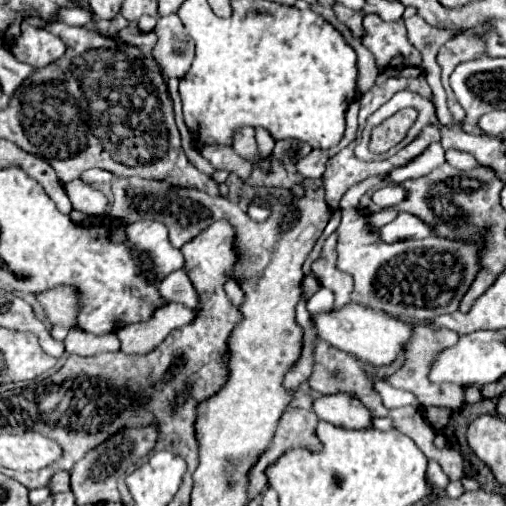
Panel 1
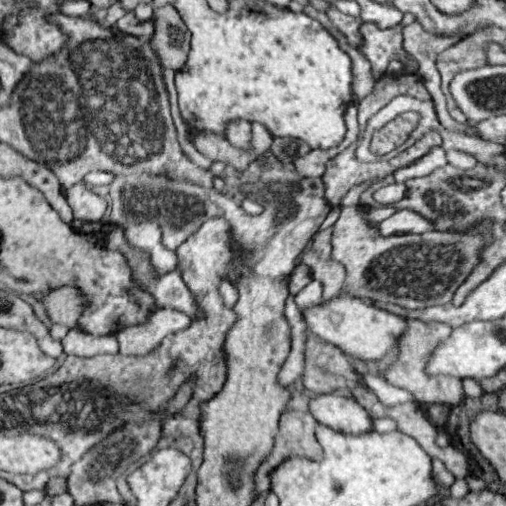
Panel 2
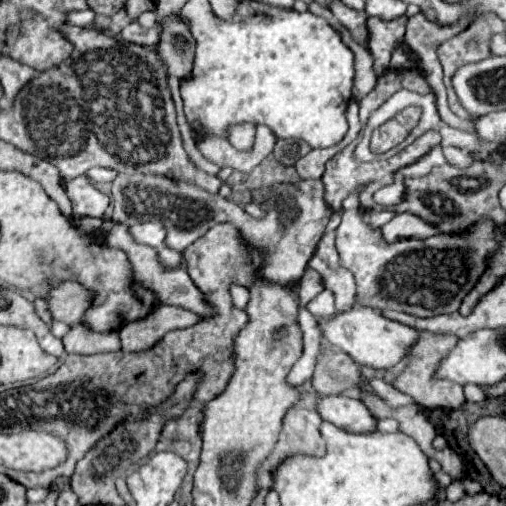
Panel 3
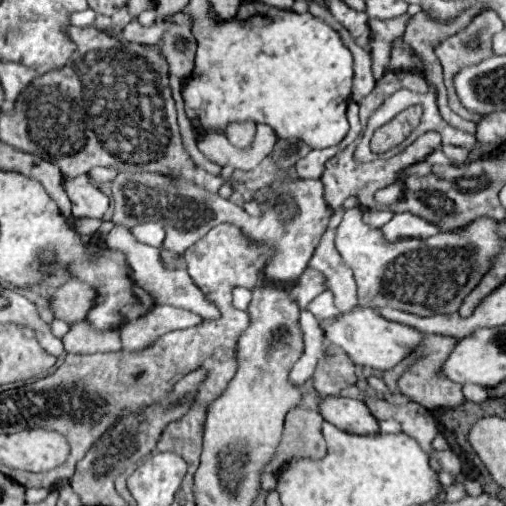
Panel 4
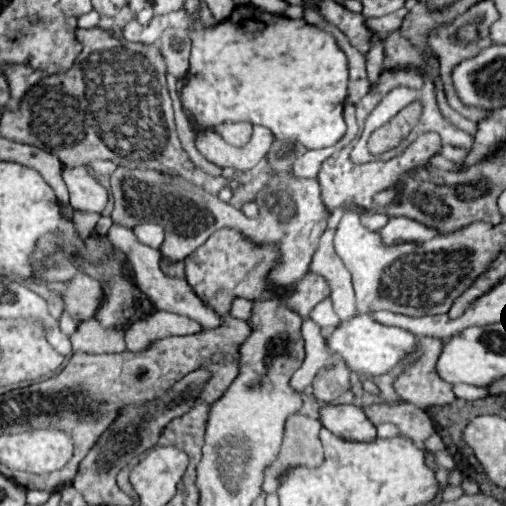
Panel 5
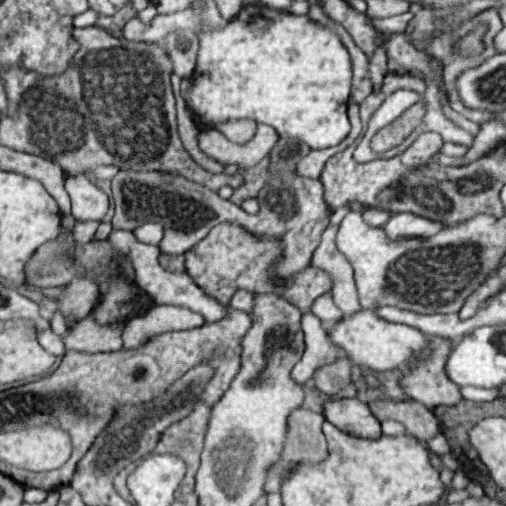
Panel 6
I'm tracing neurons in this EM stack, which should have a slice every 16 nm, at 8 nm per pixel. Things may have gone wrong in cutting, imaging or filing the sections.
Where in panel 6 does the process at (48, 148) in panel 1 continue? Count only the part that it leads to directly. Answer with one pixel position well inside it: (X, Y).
(115, 105)

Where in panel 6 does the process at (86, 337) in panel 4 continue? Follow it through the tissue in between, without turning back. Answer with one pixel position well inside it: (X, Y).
(87, 336)

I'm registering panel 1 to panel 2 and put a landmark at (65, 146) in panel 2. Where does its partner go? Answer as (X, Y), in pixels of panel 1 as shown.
(65, 143)

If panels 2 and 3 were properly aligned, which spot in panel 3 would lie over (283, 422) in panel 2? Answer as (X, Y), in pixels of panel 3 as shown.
(286, 420)

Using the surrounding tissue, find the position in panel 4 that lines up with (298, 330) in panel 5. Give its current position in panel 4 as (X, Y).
(297, 322)

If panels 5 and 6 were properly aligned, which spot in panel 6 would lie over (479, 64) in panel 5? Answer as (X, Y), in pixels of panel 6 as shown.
(482, 72)

